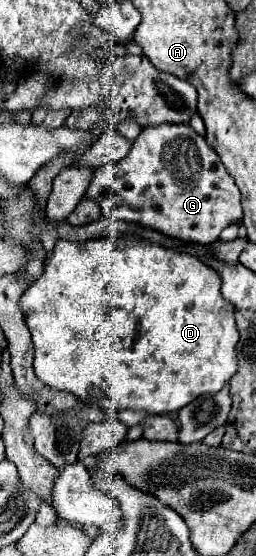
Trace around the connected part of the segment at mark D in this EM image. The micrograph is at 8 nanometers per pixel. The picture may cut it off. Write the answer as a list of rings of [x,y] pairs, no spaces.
[[[99,237],[91,239],[85,243],[71,243],[65,239],[59,239],[53,255],[45,263],[45,273],[25,291],[21,297],[21,309],[25,313],[27,327],[31,331],[33,343],[35,343],[35,373],[37,377],[51,389],[67,391],[73,393],[79,401],[85,405],[97,407],[97,409],[111,411],[149,411],[153,415],[169,415],[191,401],[195,401],[201,395],[213,395],[221,391],[237,373],[237,341],[239,341],[239,331],[235,323],[235,309],[229,305],[229,301],[223,299],[221,295],[221,281],[217,281],[217,273],[209,273],[201,261],[193,261],[191,255],[183,253],[173,253],[167,251],[161,245],[141,241],[137,237]]]

